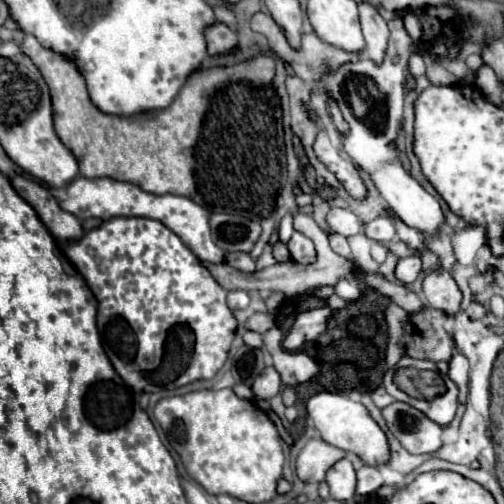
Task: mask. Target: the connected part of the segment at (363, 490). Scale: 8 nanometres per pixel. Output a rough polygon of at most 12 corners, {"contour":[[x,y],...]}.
{"contour":[[375,466],[357,470],[357,492],[371,494],[383,486]]}

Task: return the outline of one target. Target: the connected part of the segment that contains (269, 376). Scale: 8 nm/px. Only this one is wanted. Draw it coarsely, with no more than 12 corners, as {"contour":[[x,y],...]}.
{"contour":[[265,368],[253,384],[255,398],[271,400],[281,390],[275,368]]}

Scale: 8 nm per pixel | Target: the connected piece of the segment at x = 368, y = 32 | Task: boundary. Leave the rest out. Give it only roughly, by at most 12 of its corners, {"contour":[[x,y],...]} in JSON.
{"contour":[[359,4],[365,56],[379,64],[385,56],[387,22],[379,8]]}

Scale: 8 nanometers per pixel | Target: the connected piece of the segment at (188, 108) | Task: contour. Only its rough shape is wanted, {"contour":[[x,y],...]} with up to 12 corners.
{"contour":[[27,34],[81,176],[257,222],[281,190],[273,58],[99,112]]}

